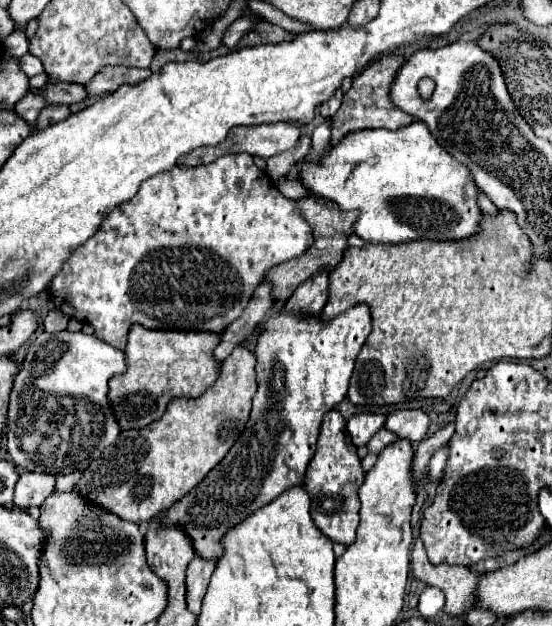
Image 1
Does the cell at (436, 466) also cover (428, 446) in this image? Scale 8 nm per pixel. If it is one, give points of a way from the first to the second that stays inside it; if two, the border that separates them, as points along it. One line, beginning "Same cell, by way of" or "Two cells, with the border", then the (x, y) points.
Two cells, with the border (431, 481), (429, 479), (429, 476), (427, 475), (429, 461), (432, 459), (432, 456), (444, 444), (449, 443)

